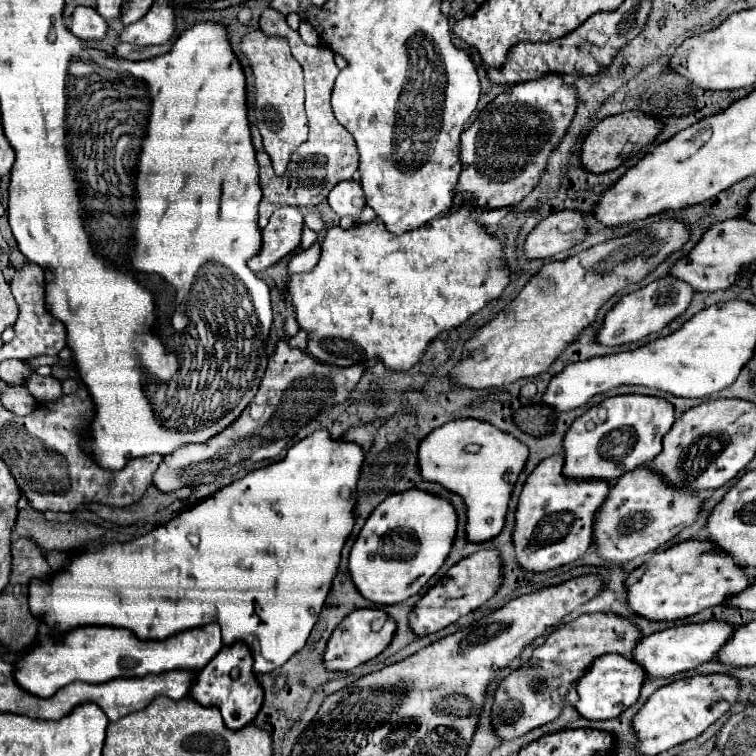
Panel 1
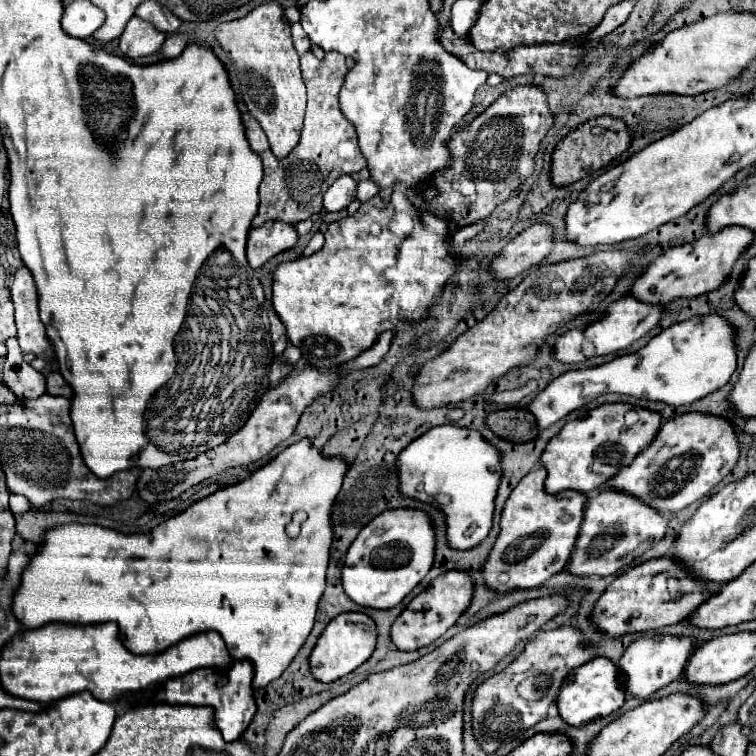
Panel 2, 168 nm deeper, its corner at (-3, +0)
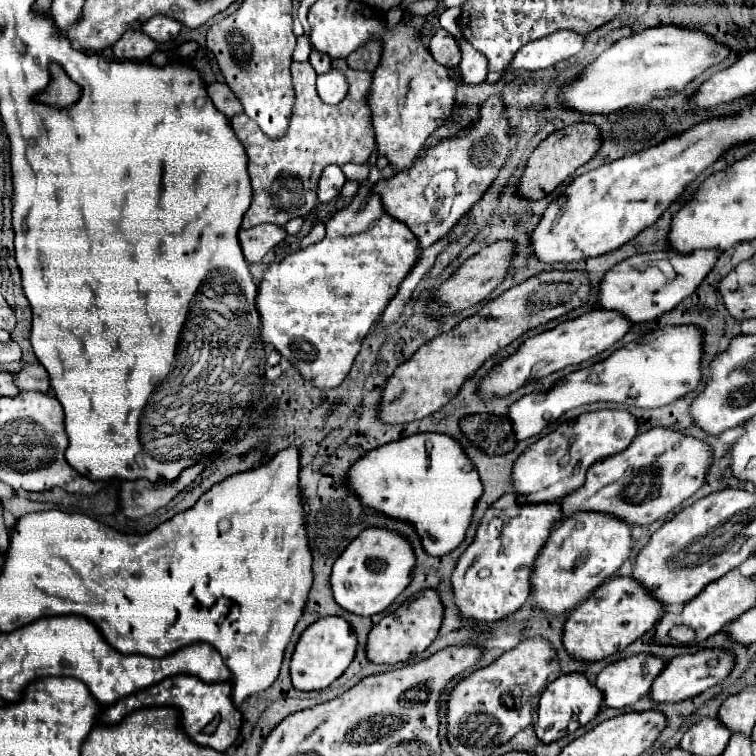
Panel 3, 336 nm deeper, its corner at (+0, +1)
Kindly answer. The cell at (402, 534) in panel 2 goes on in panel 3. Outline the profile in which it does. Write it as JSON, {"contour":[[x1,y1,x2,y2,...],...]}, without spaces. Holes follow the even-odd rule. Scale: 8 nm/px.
{"contour":[[368,528,334,562,330,576,332,596,350,614,374,616,388,608,410,584,414,562,414,552,406,538,390,530]]}

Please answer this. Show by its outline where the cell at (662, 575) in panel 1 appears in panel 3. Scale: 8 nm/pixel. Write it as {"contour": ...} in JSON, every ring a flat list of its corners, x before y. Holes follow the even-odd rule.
{"contour":[[610,578,594,590,594,594,568,614,564,622,562,642,570,658,580,662,598,662,614,652,624,650,628,644,638,640,642,634,652,630,652,626,662,616,664,606,656,602,634,578]]}

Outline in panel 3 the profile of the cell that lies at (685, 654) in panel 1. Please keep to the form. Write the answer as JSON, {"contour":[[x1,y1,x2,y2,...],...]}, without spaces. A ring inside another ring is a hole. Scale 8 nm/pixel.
{"contour":[[636,654,606,666,598,678,596,688,602,692,602,706,626,708,648,694,654,678,662,672,666,662,656,656]]}

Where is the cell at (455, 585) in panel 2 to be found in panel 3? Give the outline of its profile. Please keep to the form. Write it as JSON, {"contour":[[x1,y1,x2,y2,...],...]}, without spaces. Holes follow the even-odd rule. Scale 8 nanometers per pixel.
{"contour":[[424,590,410,596,396,612,384,616,368,634,366,658,374,664,406,662,410,656,424,652,436,638,442,624,442,604,434,590]]}

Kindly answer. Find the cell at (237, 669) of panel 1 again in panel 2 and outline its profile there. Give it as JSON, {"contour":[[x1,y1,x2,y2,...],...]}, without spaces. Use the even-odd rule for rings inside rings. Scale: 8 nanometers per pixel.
{"contour":[[233,661,231,667,223,667,223,671,213,671,213,667,203,671,191,671,187,675,167,679,159,689,155,701,177,703,177,705,209,705,215,709,215,725,219,727,225,741,235,741,243,735,249,723,255,717,257,705,253,697,253,667,247,661]]}

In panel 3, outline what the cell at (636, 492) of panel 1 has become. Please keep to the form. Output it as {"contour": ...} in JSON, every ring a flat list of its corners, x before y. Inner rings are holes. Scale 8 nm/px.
{"contour":[[578,512,552,526,544,550,532,566,532,606,544,616,562,616,586,600,632,554,630,526,618,518,596,512]]}

